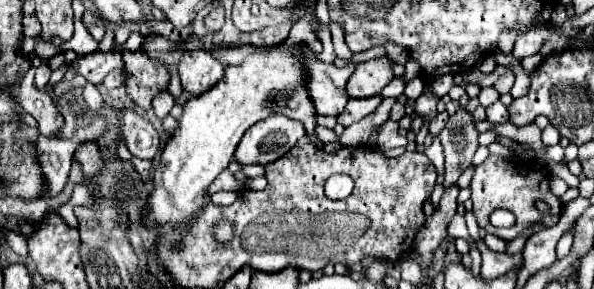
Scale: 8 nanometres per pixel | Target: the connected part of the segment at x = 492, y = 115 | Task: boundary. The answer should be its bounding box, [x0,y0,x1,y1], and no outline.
[486,102,510,124]

